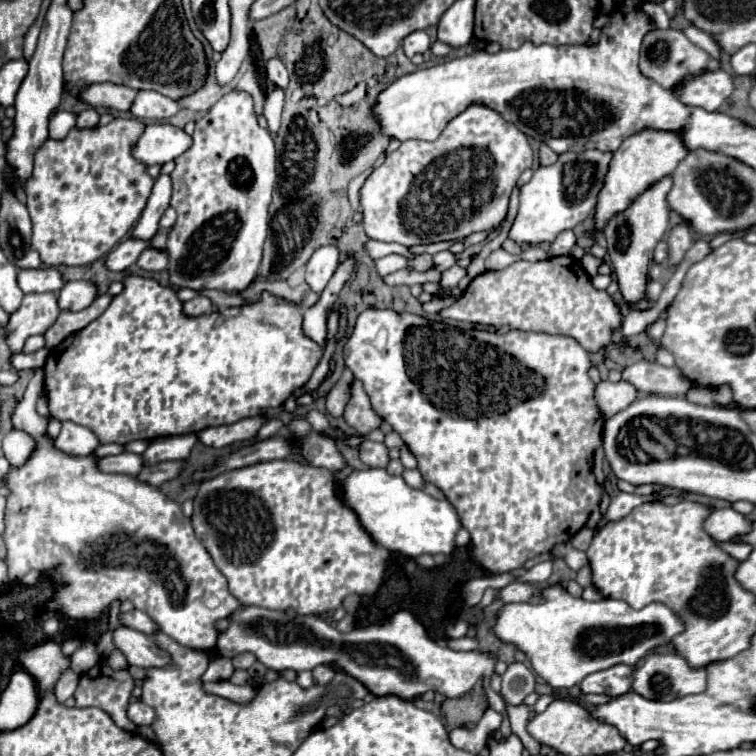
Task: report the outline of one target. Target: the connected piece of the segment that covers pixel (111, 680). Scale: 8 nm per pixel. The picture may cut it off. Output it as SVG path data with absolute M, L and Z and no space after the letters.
M106 659L80 675L74 699L76 707L100 707L104 709L116 725L126 731L136 731L136 725L128 721L126 709L134 689L134 679L128 669L110 669Z

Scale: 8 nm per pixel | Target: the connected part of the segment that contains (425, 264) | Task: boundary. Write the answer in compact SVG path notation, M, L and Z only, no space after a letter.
M418 255L416 259L410 259L408 265L416 271L428 271L432 267L432 257L430 255Z

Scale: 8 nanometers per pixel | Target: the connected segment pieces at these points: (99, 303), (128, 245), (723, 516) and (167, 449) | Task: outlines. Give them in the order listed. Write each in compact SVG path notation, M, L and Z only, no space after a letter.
M100 295L100 297L96 297L96 301L90 307L86 307L86 309L82 309L78 313L74 313L74 311L62 311L58 315L56 323L44 335L46 349L56 347L68 335L72 335L72 333L80 331L82 327L86 327L90 321L94 321L98 315L104 313L104 309L110 305L110 301L112 301L110 295Z
M138 239L122 241L118 247L114 247L114 249L106 255L106 267L115 272L124 271L136 263L138 255L140 255L146 247L148 247L148 241L138 241Z
M714 509L704 521L706 533L716 541L730 541L736 535L750 531L750 521L734 509Z
M194 433L190 435L180 435L180 437L166 437L166 439L156 439L148 445L144 451L144 463L154 465L160 461L182 460L190 455L198 438Z

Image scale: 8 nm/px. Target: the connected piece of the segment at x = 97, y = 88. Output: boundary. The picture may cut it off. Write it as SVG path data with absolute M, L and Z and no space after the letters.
M100 83L82 91L78 97L88 101L96 109L104 107L104 109L114 109L114 111L130 111L132 101L136 99L136 93L138 93L136 89L128 89L124 85Z

